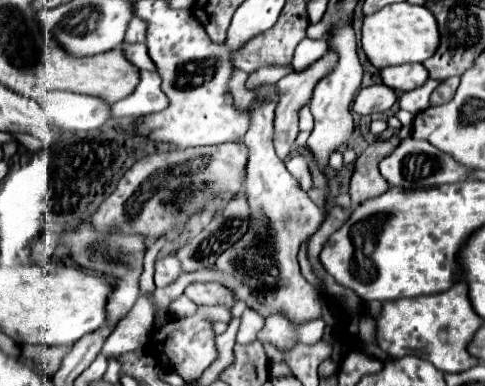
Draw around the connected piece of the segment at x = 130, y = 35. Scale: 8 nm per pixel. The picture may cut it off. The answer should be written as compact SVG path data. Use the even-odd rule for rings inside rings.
M132 19L128 25L128 33L126 33L126 41L128 43L144 43L146 41L146 21L142 19Z

